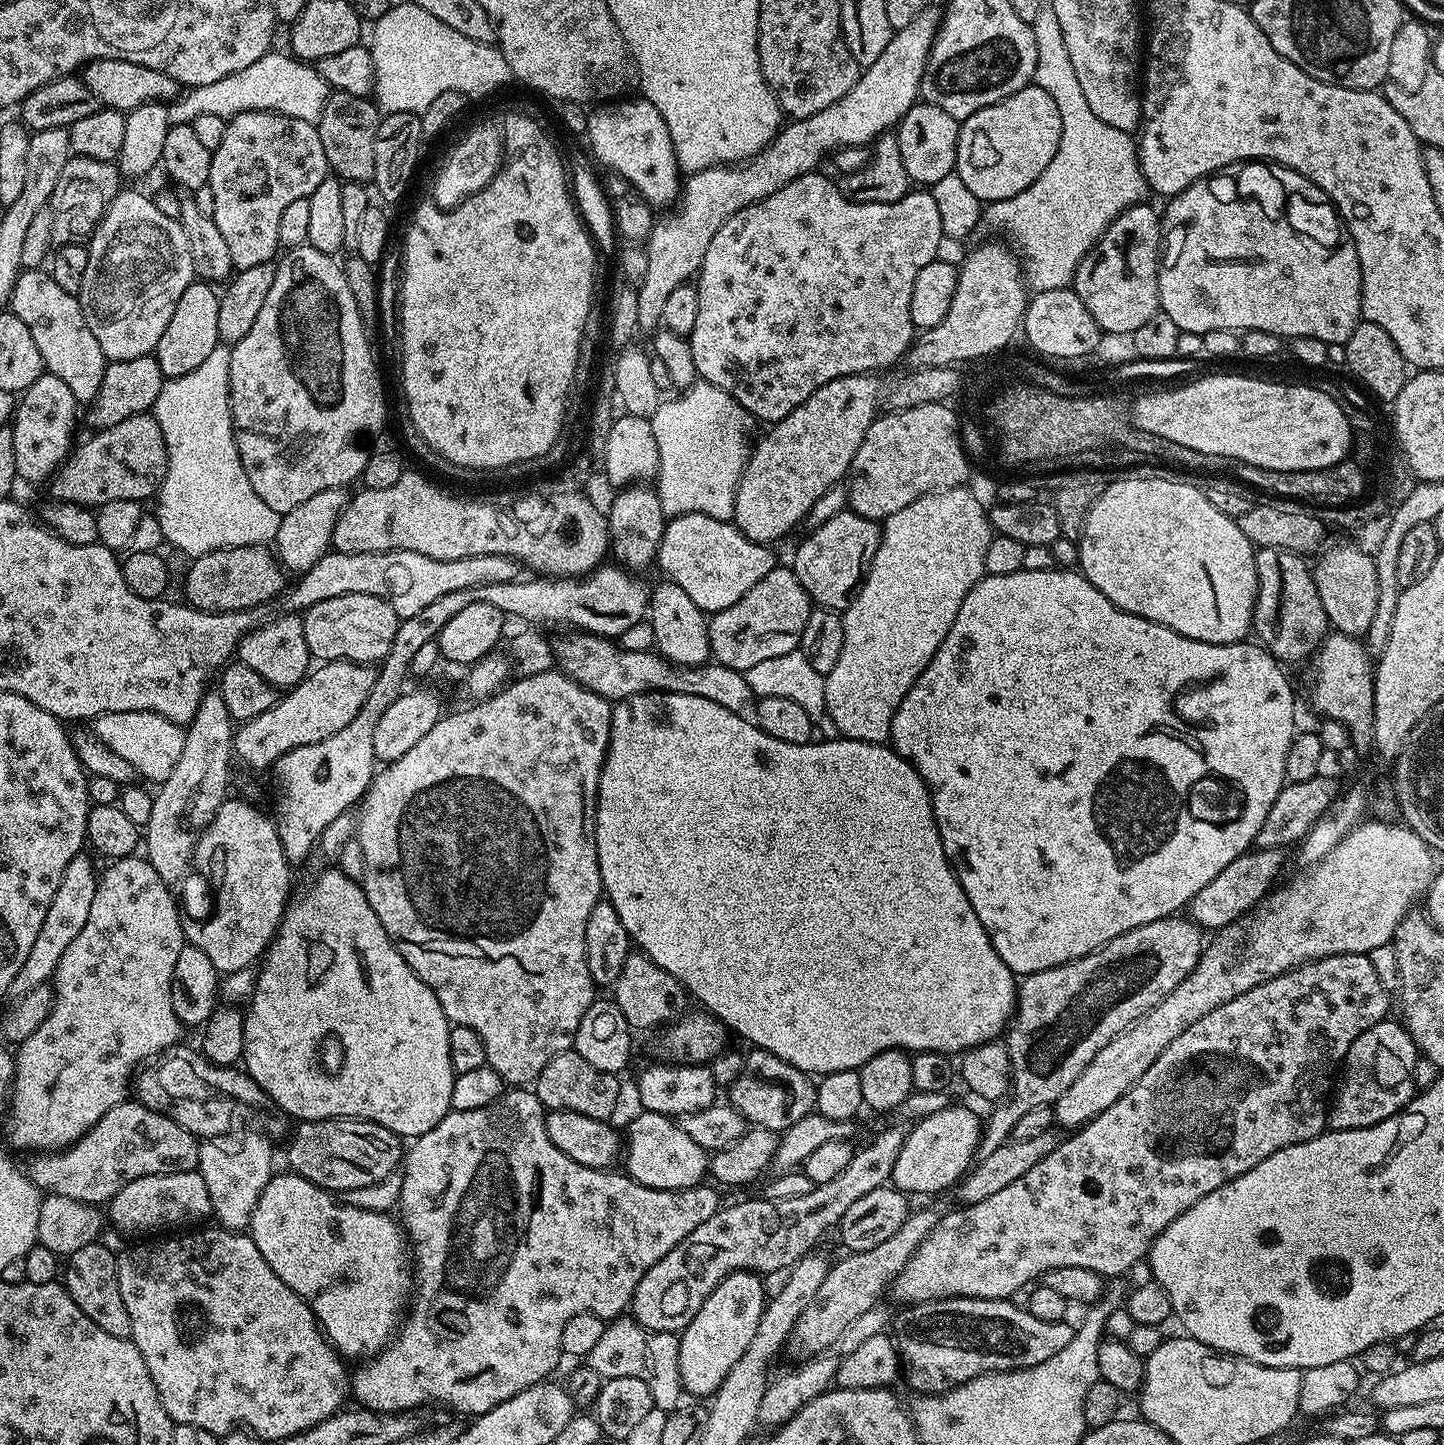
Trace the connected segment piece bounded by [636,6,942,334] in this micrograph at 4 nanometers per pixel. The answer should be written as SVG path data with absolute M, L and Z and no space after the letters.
M926 6L910 26L895 29L886 50L882 50L880 57L861 71L860 80L854 82L845 96L838 98L834 106L826 106L826 110L810 118L785 123L763 152L750 160L691 173L688 180L683 181L678 203L671 209L673 212L661 220L659 217L648 233L646 251L649 266L636 290L637 326L641 333L652 334L661 327L666 298L670 298L671 291L680 284L689 283L699 273L710 238L718 234L720 227L733 214L770 198L770 194L782 190L782 186L794 182L799 176L817 171L824 155L825 159L836 149L846 146L871 145L899 125L920 96L922 74L936 32L940 29L941 15L939 7Z

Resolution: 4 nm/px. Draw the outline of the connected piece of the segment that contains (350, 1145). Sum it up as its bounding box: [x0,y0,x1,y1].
[288,1120,401,1194]

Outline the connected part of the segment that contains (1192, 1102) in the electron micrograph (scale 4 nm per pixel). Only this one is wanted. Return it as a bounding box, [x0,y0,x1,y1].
[891,952,1389,1306]

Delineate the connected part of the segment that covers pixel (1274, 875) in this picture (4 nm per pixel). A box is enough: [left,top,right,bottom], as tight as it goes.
[1186,848,1286,930]

